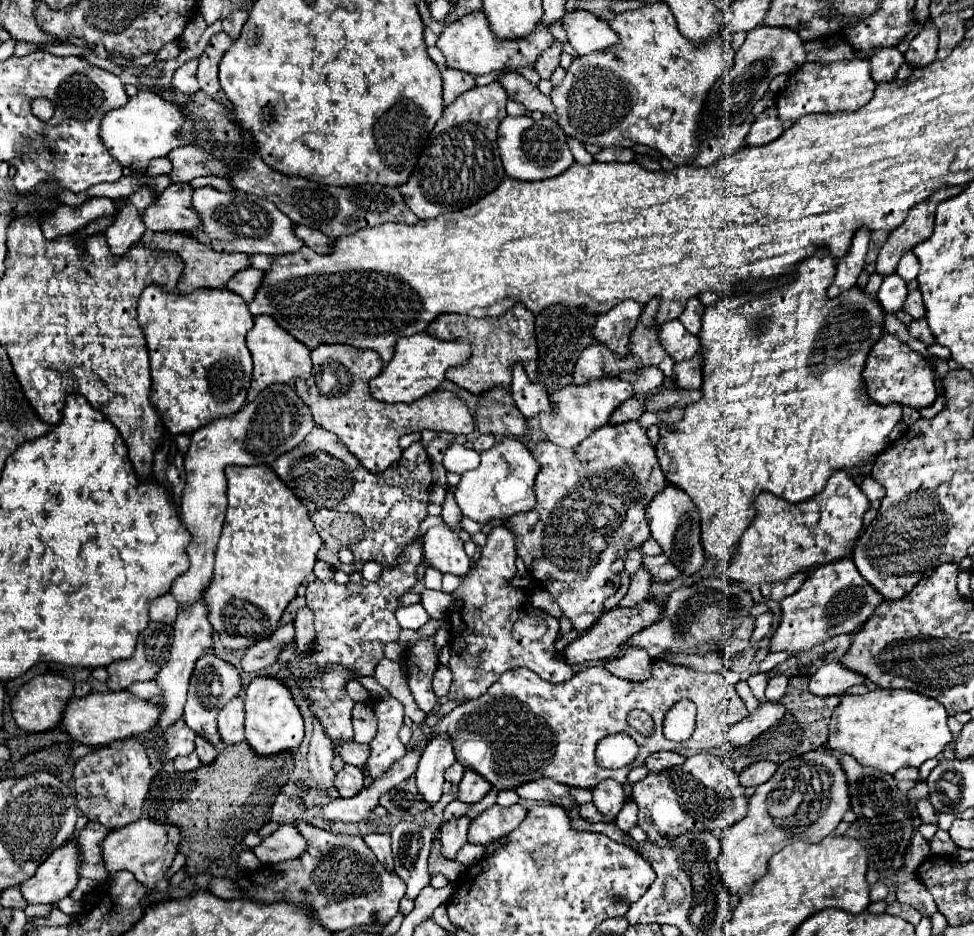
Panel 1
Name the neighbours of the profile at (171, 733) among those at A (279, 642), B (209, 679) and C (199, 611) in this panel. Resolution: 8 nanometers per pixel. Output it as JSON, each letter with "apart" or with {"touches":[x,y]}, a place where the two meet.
{"A":"apart","B":{"touches":[188,727]},"C":{"touches":[169,725]}}

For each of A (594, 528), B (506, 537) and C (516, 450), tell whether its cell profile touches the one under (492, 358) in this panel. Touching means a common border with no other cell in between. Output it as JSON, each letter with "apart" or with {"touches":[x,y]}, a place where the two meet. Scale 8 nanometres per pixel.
{"A":"apart","B":"apart","C":"apart"}

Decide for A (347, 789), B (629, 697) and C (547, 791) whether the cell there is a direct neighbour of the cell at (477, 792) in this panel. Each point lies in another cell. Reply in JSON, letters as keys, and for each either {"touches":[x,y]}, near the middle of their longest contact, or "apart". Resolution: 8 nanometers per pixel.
{"A":"apart","B":{"touches":[480,775]},"C":"apart"}

